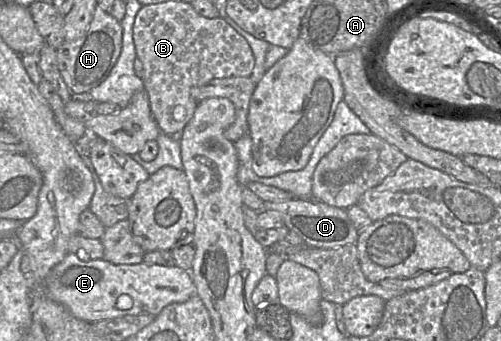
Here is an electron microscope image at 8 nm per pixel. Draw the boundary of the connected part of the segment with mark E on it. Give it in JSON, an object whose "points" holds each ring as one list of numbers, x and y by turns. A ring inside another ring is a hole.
{"points":[[68,253,52,268,43,289,48,298,63,305,76,318,90,323,127,315,150,314,155,317,169,304,186,302,196,294,190,271,177,265,163,266,145,262,113,264,105,259,83,261,75,253],[121,295,132,298,130,309,120,310,116,307]]}

